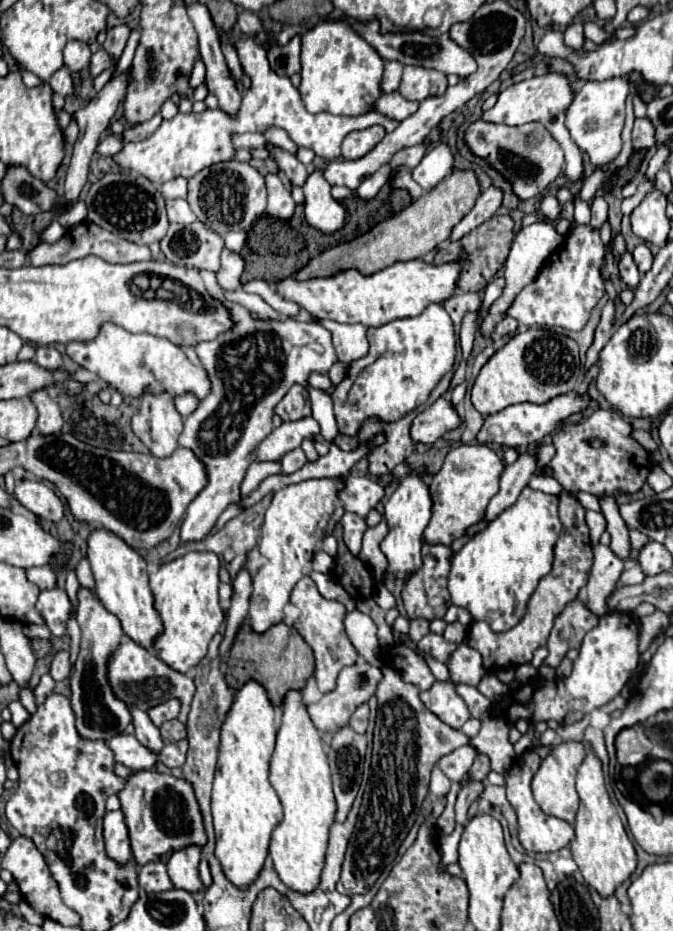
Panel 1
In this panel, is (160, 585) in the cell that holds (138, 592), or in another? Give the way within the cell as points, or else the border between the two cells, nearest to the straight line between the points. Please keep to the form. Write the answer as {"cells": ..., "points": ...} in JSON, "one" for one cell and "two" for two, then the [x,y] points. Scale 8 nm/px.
{"cells":"two","points":[[150,571],[148,574],[149,587],[153,594],[155,609],[162,621],[162,631],[155,637],[151,649]]}

